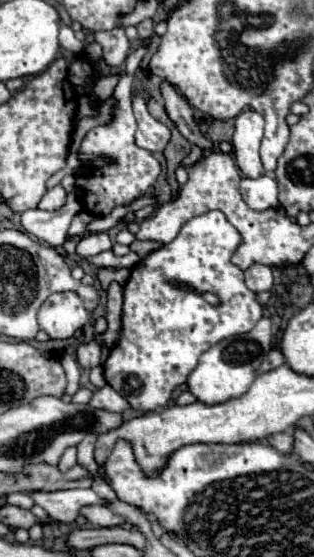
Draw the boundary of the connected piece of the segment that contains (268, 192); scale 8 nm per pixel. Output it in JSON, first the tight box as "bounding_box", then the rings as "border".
{"bounding_box":[241,175,279,211],"border":[[[261,175],[257,179],[241,179],[241,195],[243,201],[255,209],[255,211],[265,211],[265,209],[277,209],[279,201],[277,201],[277,183],[273,177]]]}

